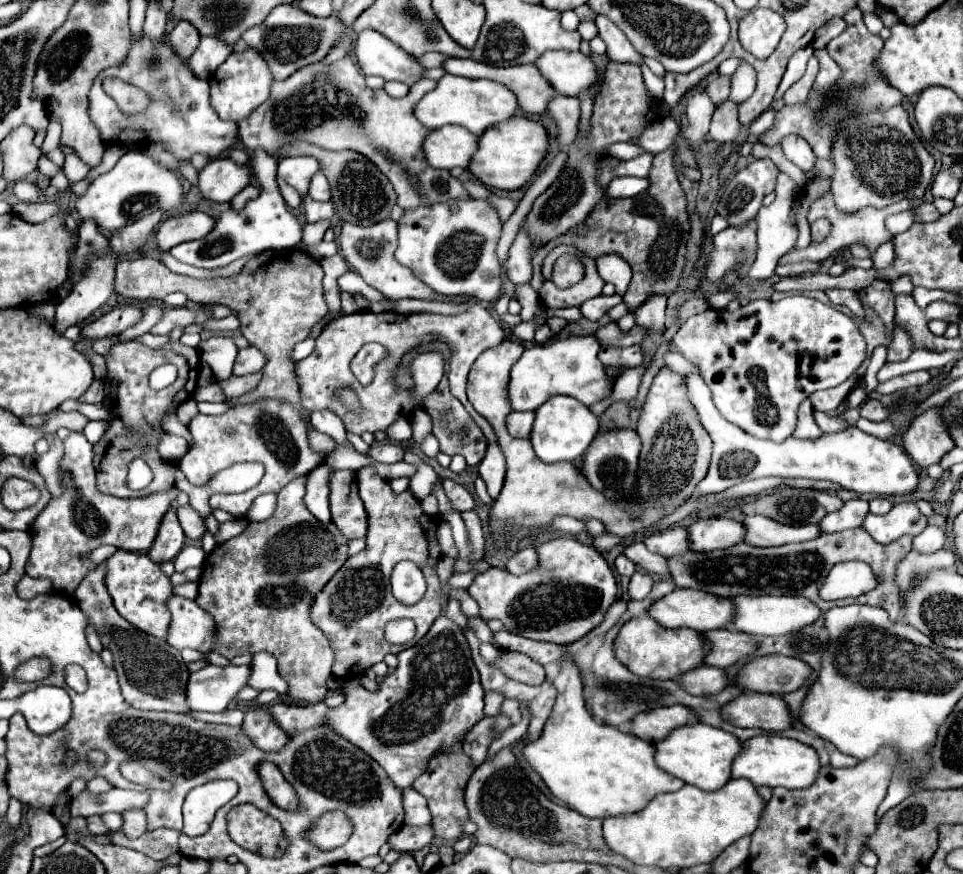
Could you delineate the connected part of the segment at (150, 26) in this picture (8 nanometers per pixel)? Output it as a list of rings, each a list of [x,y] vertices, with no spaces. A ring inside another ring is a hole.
[[[149,3],[147,19],[145,19],[145,25],[143,25],[143,33],[149,39],[153,39],[155,43],[161,43],[163,37],[165,37],[165,21],[167,21],[167,15],[163,11],[159,11],[157,3]]]

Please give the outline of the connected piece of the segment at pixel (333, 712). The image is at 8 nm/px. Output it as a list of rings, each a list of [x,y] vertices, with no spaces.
[[[443,557],[437,565],[437,573],[441,581],[441,615],[421,641],[399,653],[399,667],[385,677],[377,693],[367,691],[360,678],[352,678],[343,687],[345,703],[335,709],[329,709],[323,701],[313,705],[277,703],[269,709],[287,735],[309,729],[315,723],[329,723],[339,735],[367,751],[402,791],[405,825],[415,827],[431,823],[431,813],[425,797],[412,787],[413,781],[427,769],[433,753],[437,755],[439,749],[447,749],[485,717],[483,687],[479,683],[479,671],[471,659],[469,643],[463,629],[447,617],[447,601],[451,593],[447,581],[453,575],[453,559]]]

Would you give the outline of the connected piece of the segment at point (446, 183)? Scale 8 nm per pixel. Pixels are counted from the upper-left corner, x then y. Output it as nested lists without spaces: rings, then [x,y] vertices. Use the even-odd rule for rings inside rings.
[[[349,57],[333,65],[307,65],[283,81],[273,81],[269,99],[239,123],[239,139],[247,149],[275,153],[291,141],[301,127],[301,137],[317,147],[329,151],[353,149],[369,157],[379,171],[391,179],[399,207],[403,209],[433,205],[447,199],[469,199],[459,179],[445,169],[433,169],[423,155],[423,139],[431,129],[415,119],[413,109],[415,103],[436,85],[435,79],[422,78],[411,87],[407,97],[393,99],[385,89],[369,89],[363,73]]]

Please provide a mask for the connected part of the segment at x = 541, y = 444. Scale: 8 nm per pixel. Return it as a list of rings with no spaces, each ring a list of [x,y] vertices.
[[[555,395],[547,403],[543,403],[535,411],[535,425],[531,431],[531,443],[537,453],[537,457],[545,463],[555,463],[555,461],[575,461],[581,457],[595,435],[599,433],[599,419],[577,399],[567,397],[567,395]]]

